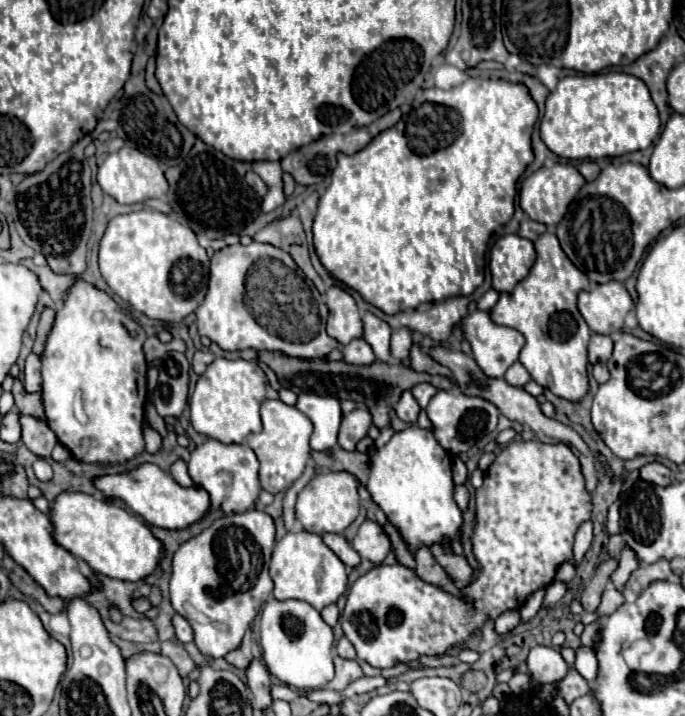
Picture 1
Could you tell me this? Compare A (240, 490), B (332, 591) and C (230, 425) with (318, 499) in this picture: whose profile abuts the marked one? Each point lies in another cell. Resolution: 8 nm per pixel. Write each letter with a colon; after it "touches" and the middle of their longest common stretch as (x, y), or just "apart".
A: apart
B: touches (313, 532)
C: apart

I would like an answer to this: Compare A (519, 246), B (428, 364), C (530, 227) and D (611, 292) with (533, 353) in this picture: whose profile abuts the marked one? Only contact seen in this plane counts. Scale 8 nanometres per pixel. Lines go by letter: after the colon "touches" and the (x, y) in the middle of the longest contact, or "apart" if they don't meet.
A: touches (527, 273)
B: apart
C: touches (541, 234)
D: touches (578, 308)

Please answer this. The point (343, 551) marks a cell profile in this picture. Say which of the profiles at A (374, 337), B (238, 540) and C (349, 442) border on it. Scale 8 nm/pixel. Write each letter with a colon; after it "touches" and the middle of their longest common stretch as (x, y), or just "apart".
A: apart
B: apart
C: apart

